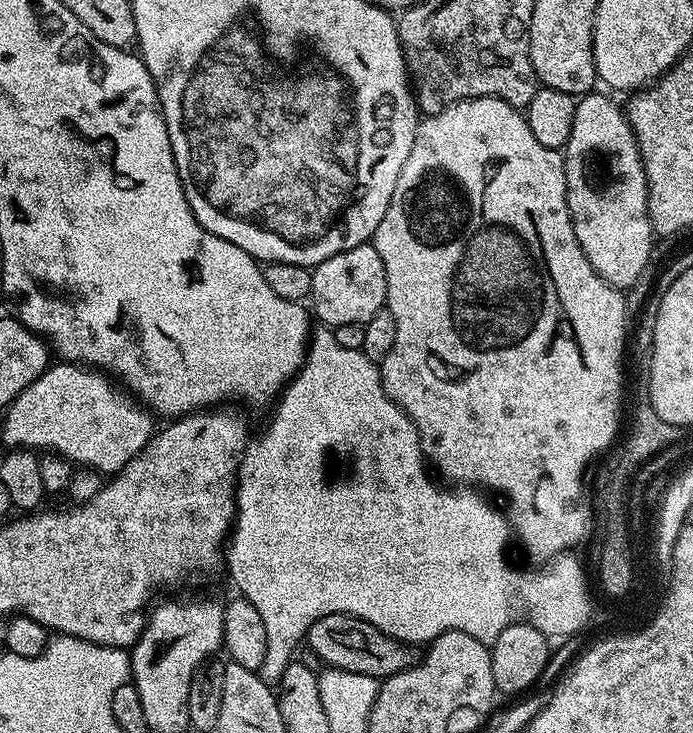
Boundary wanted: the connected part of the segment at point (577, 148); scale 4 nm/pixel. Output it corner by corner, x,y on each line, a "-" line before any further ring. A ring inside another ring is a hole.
593,90
577,99
576,113
574,114
574,127
570,130
570,138
565,142
562,149
564,157
564,169
566,170
566,190
568,191
568,213
572,215
574,234
594,270
604,279
605,282
614,288
627,290
638,281
638,274
641,274
644,267
649,263
650,244
654,235
652,221
648,219
648,183
644,173
644,163
640,157
640,145
636,142
636,134
632,130
632,123
628,121
625,109
620,108
608,96
603,96
600,90

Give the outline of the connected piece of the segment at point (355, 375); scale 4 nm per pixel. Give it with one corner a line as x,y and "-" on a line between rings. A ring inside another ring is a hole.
320,326
311,333
310,336
310,347
308,349
308,357
304,360
304,365
300,367
300,371
293,376
292,381
285,387
284,391
280,393
278,399
275,401
274,409
276,408
276,413
272,416
272,421
268,424
268,429
261,434
260,437
253,439
251,443
247,445
246,451
240,461
240,470
238,473
238,483
236,486
236,515
234,517
234,527
230,532
230,543
226,548
226,568
228,564
228,572
232,575
232,580
236,583
235,591
239,595
246,597
250,602
254,602
254,607
258,609
258,614
262,614
262,623
266,626
266,659
262,661
262,666
260,667
259,673
260,677
266,681
270,686
275,685
280,679
280,675
286,670
288,664
293,663
294,656
292,656
292,651
296,647
301,647
302,641
308,635
308,628
312,625
319,616
325,616
326,614
334,614
335,612
341,612
342,614
350,614
351,616
357,616
362,618
366,622
370,622
374,626
378,626
378,630
382,630
382,634
390,634
390,638
395,640
400,640
403,644
411,644
413,646
427,646
432,643
436,637
441,636
443,632
465,632
470,634
474,638
478,638
478,642
492,645
493,642
498,638
498,634
507,626
507,624
514,624
523,621
525,618
527,623
533,624
539,632
543,632
545,636
549,638
555,638
555,636
560,636
559,638
567,638
569,636
575,636
577,634
583,633
585,629
589,627
588,623
585,621
585,617
588,616
588,600
585,599
586,590
590,586
590,580
584,577
586,573
586,568
581,562
581,559
574,554
565,554
563,556
556,557
555,560
545,563
544,568
541,572
524,572
520,573
518,569
512,568
512,564
508,561
508,536
510,540
510,525
508,523
508,517
503,511
500,512
487,500
489,497
487,495
481,494
476,490
453,490
451,487
439,488
434,481
428,477
428,472
430,473
429,465
426,463
426,457
422,446
420,445
420,436
416,433
416,427
412,425
412,420
410,417
397,406
394,401
389,398
386,394
386,390
382,386
380,381
380,369
378,367
377,361
366,358
366,354
360,350
346,350
346,346
338,346
336,341
336,334
333,329
327,326
-
341,452
341,455
345,455
346,458
350,460
350,467
342,469
342,474
338,478
331,478
330,480
325,477
326,473
326,457
329,453

